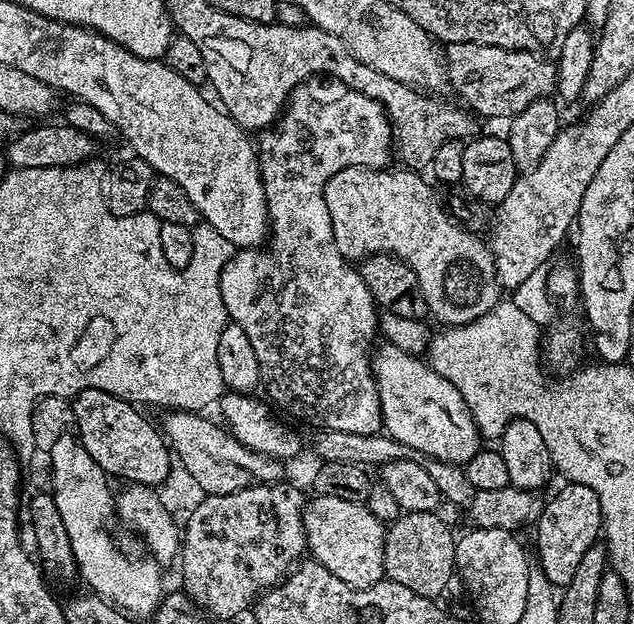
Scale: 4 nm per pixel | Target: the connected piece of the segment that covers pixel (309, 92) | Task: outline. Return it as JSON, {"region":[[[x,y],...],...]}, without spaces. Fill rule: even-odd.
{"region":[[[304,82],[299,84],[291,92],[290,97],[285,105],[285,111],[280,115],[277,123],[270,130],[264,131],[263,136],[260,140],[257,140],[257,159],[259,161],[259,173],[263,179],[263,189],[265,190],[265,202],[267,203],[267,219],[269,221],[269,239],[266,241],[265,246],[260,246],[257,248],[240,248],[238,251],[232,255],[231,260],[228,261],[227,265],[221,270],[221,298],[225,302],[225,310],[229,317],[230,323],[241,326],[241,330],[245,330],[245,335],[249,338],[249,343],[253,345],[253,351],[257,354],[257,362],[259,363],[259,379],[261,381],[262,391],[267,391],[266,399],[270,401],[276,409],[284,408],[291,416],[296,416],[299,420],[304,420],[307,424],[312,424],[310,427],[315,430],[322,428],[328,428],[329,430],[345,430],[345,434],[376,434],[383,428],[383,411],[379,405],[379,386],[375,383],[375,374],[371,370],[371,361],[372,357],[369,353],[372,351],[371,348],[371,339],[374,336],[377,336],[379,332],[379,318],[380,318],[380,309],[377,307],[373,294],[369,294],[369,286],[365,286],[363,281],[363,276],[359,272],[358,267],[352,266],[346,258],[337,250],[335,245],[335,239],[333,238],[333,226],[331,225],[331,219],[329,218],[329,206],[325,206],[325,186],[329,182],[329,178],[333,178],[333,174],[337,174],[341,170],[346,168],[377,168],[380,170],[386,169],[387,164],[393,160],[393,129],[391,127],[391,121],[388,117],[388,114],[383,106],[377,103],[373,98],[366,96],[364,92],[357,92],[353,88],[348,88],[346,84],[341,84],[338,82],[327,82],[331,84],[319,84],[315,82]]]}

